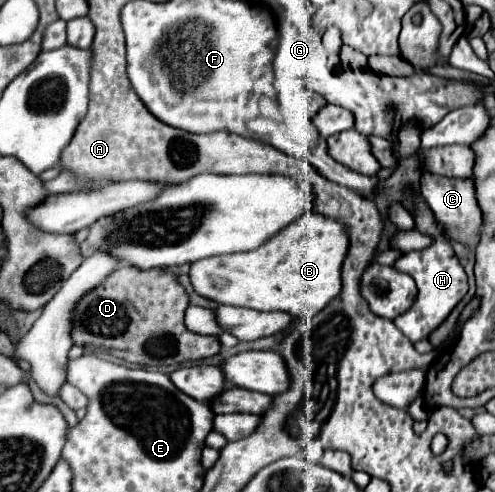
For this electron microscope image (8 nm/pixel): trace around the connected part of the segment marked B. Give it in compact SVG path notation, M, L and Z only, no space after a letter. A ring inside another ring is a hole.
M317 213L303 215L259 249L233 255L215 255L191 265L195 291L223 305L257 311L285 311L309 319L341 293L341 267L349 249L347 225Z

